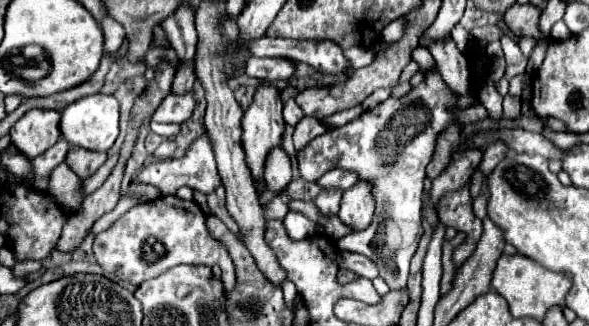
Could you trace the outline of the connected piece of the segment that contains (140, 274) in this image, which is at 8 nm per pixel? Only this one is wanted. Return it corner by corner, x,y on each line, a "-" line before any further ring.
160,196
130,208
108,230
94,238
94,256
106,272
120,280
128,280
134,286
156,278
178,264
220,266
224,290
234,288
236,280
232,258
226,246
210,234
202,208
196,202
186,202
178,196

